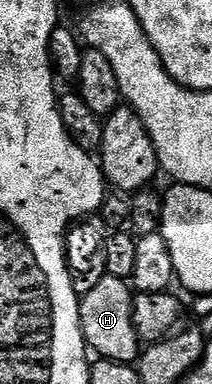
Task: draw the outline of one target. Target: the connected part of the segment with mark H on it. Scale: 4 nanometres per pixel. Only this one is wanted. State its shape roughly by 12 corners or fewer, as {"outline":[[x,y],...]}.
{"outline":[[104,276],[81,294],[87,346],[109,361],[137,362],[131,286]]}

